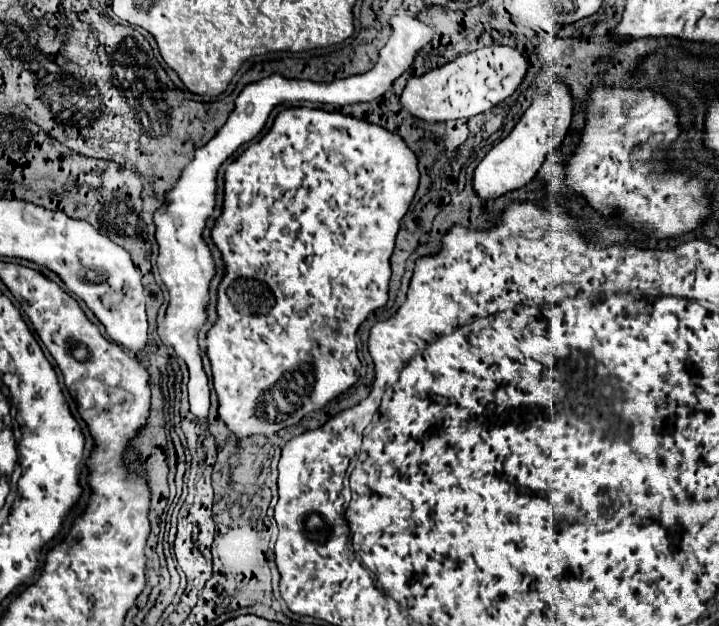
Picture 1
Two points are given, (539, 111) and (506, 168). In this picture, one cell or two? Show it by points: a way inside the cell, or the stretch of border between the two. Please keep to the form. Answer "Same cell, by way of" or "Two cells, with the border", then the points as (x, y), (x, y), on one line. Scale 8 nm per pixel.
Same cell, by way of (512, 161)

